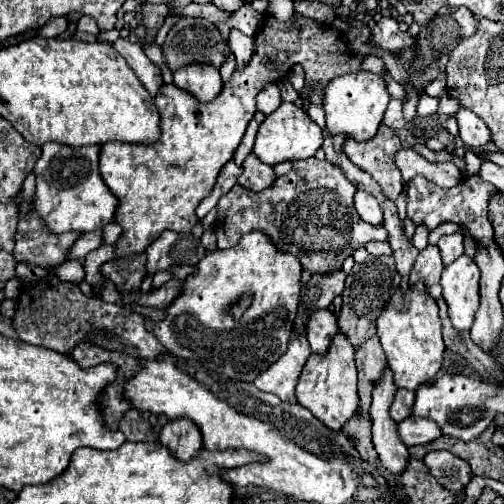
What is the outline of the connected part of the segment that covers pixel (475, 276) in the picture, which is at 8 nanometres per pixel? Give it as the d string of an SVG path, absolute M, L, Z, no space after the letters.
M460 256L442 272L442 290L448 304L448 316L458 332L470 330L478 308L480 268L468 258Z

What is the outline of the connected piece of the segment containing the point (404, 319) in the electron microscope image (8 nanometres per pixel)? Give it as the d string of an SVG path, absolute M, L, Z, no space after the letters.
M422 282L410 288L406 296L402 296L402 292L398 290L392 296L392 302L378 316L376 326L378 326L376 334L380 338L380 344L388 360L388 368L392 370L394 384L398 388L416 390L418 384L428 382L438 374L442 366L442 354L444 354L438 304L426 294Z

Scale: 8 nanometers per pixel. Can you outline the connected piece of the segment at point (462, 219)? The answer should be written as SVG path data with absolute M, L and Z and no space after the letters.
M416 176L408 182L406 188L406 204L408 204L408 218L420 226L424 224L430 230L438 228L444 222L456 222L460 226L466 228L466 232L482 244L492 244L494 242L494 232L492 232L492 224L490 224L490 212L488 212L488 204L494 196L496 188L488 182L484 182L482 178L466 178L460 184L452 186L452 188L440 188L436 184L432 184L430 180Z

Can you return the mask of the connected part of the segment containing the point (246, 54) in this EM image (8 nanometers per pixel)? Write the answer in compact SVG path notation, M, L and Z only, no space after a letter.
M232 28L230 30L230 46L236 56L236 68L246 68L248 60L252 60L252 50L254 50L254 38L242 34L240 30Z

